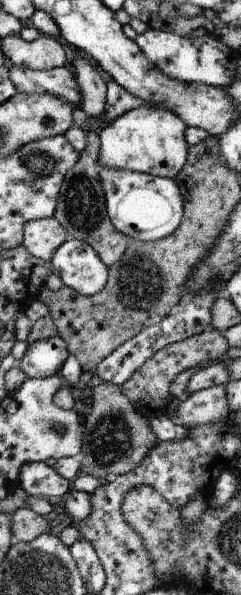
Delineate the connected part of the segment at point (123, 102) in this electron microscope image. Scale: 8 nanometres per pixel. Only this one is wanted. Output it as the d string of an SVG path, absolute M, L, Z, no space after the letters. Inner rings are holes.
M106 74L104 75L108 84L105 111L100 118L89 117L87 128L90 131L100 130L104 126L108 126L113 120L116 120L120 115L126 114L133 108L138 108L142 105L155 106L153 103L145 103L143 100L132 96L132 93L122 88L116 81L112 81Z

